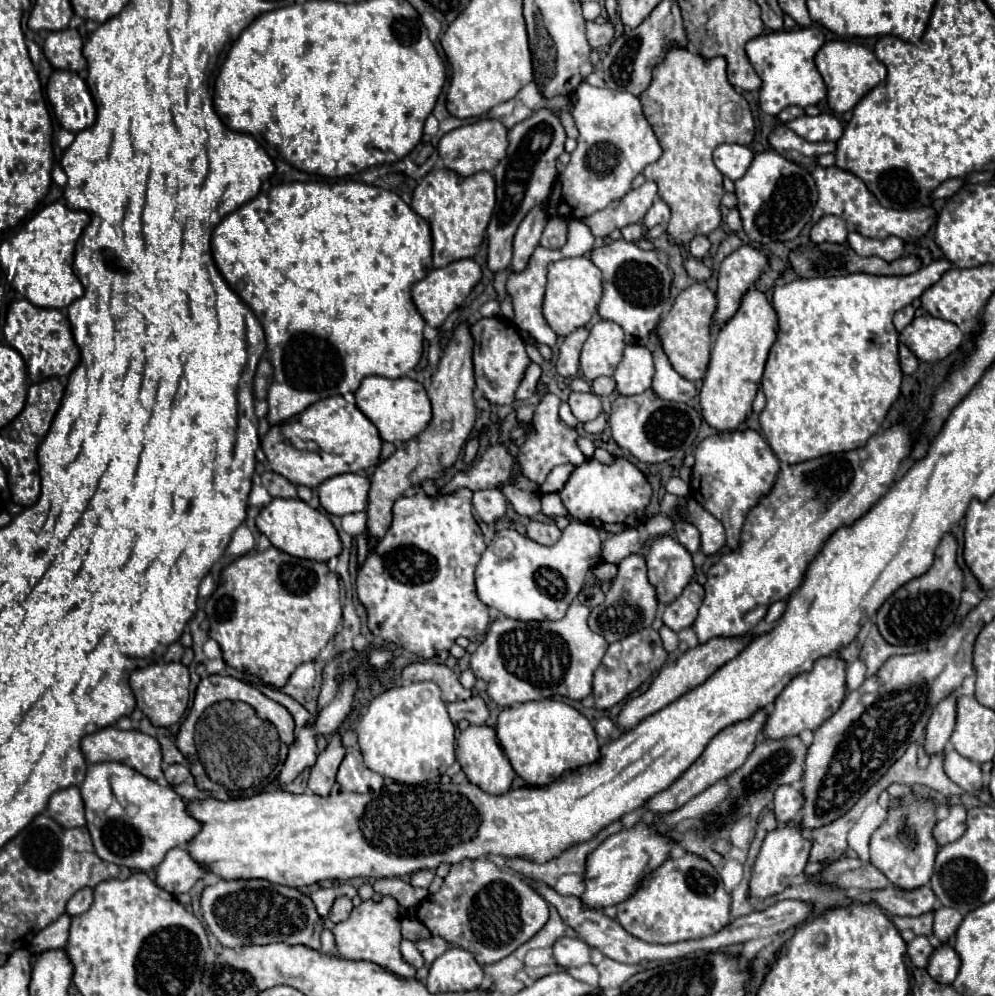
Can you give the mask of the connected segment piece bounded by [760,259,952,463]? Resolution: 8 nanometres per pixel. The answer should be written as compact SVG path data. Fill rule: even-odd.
M934 259L916 273L900 277L850 273L828 279L798 279L774 289L772 303L778 313L778 339L766 361L762 383L766 407L760 413L760 425L780 461L800 463L826 453L842 453L862 447L870 439L900 395L898 331L892 325L892 317L918 299L948 269L952 269L948 259Z

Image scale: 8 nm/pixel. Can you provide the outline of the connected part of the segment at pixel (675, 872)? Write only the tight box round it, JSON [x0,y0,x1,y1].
[618,853,730,945]

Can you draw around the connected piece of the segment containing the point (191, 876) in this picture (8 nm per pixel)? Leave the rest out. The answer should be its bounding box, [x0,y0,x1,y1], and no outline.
[156,847,208,895]

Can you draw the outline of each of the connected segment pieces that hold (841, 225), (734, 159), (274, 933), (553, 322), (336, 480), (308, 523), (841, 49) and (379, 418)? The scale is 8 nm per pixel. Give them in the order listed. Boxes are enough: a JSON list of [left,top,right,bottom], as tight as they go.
[[810,217,846,243],[714,143,754,181],[200,879,324,951],[542,257,602,337],[318,473,370,515],[256,499,342,561],[816,41,886,113],[354,377,432,445]]

